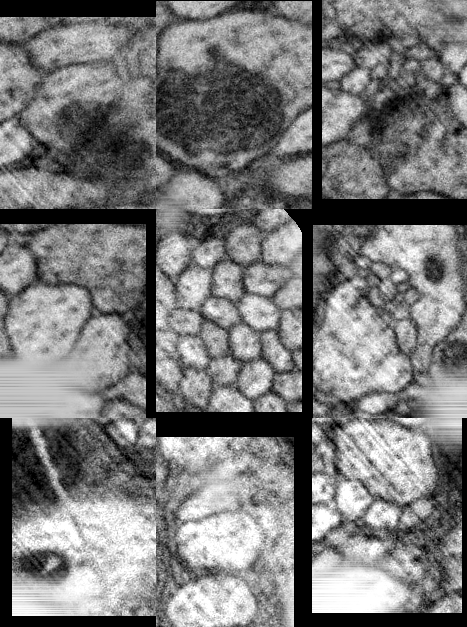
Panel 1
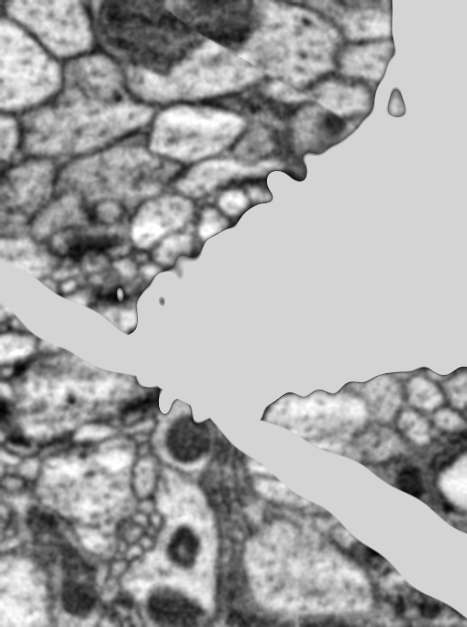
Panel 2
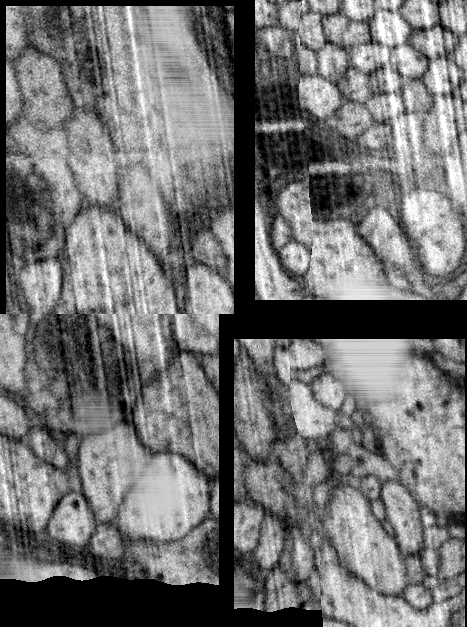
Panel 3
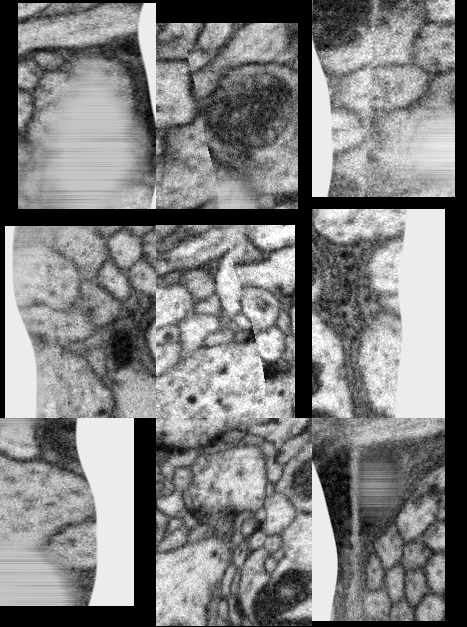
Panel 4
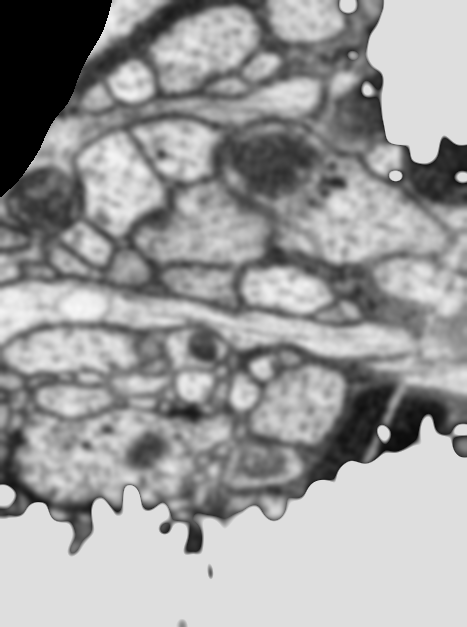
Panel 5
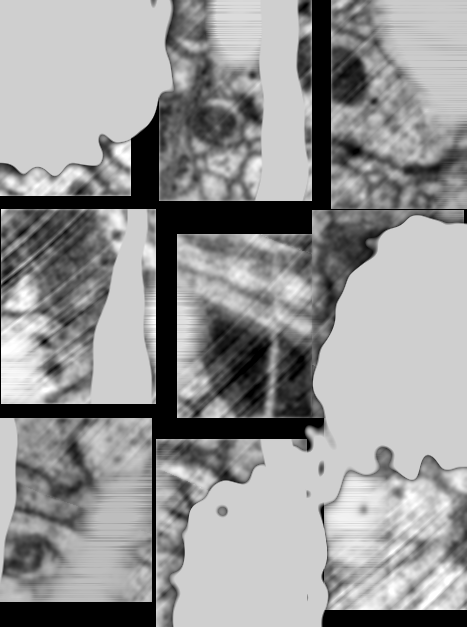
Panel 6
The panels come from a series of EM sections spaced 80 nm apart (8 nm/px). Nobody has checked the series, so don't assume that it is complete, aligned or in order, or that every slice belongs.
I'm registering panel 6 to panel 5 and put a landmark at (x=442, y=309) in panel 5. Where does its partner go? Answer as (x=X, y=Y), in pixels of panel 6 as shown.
(x=270, y=246)

